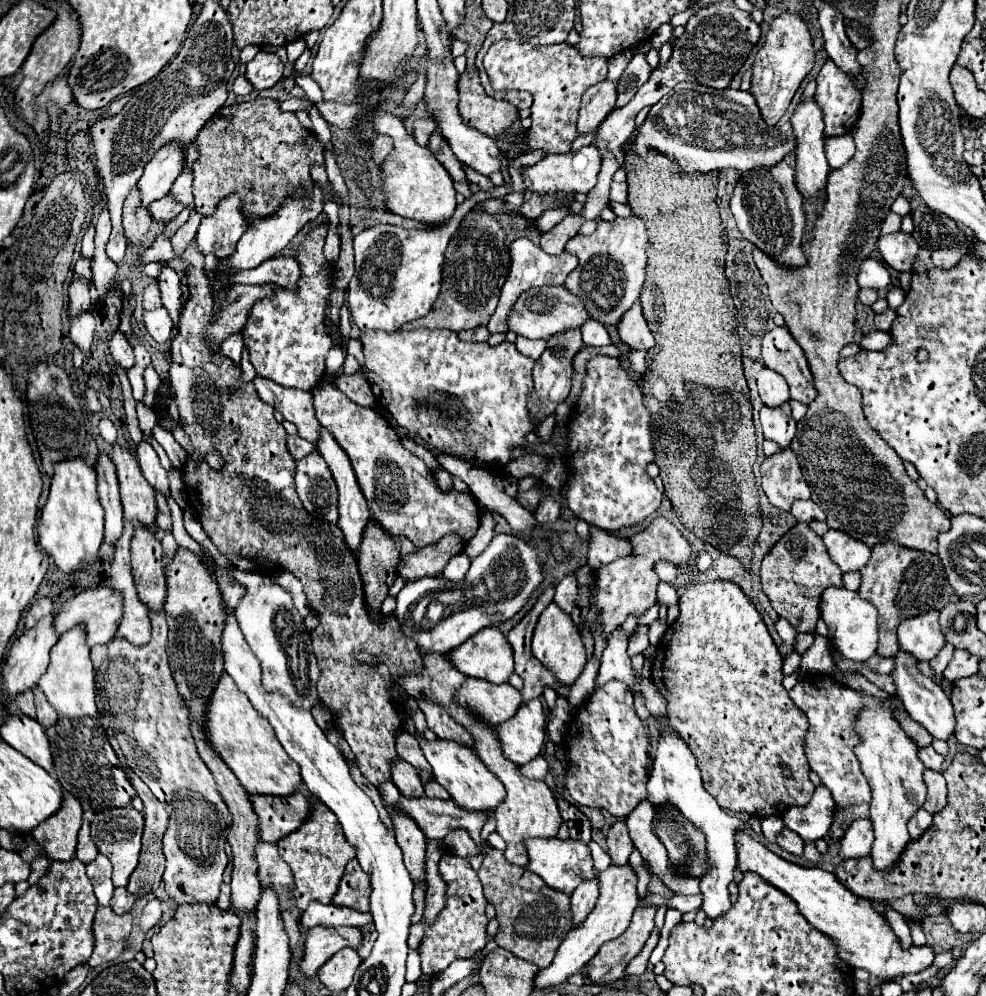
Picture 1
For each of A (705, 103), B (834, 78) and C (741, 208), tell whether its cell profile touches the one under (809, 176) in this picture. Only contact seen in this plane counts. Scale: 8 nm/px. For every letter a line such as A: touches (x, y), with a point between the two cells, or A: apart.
A: touches (795, 136)
B: touches (822, 116)
C: touches (795, 180)

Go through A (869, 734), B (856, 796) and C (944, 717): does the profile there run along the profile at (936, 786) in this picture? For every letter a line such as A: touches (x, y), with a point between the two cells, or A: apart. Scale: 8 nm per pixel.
A: touches (926, 788)
B: apart
C: apart

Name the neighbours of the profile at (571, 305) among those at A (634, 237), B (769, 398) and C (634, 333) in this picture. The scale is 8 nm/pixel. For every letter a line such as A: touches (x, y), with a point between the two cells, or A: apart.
A: touches (579, 298)
B: apart
C: apart

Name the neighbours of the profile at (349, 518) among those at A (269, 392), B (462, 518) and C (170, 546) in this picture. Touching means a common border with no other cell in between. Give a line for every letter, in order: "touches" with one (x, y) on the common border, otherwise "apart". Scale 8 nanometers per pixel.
A: touches (318, 439)
B: touches (351, 468)
C: apart

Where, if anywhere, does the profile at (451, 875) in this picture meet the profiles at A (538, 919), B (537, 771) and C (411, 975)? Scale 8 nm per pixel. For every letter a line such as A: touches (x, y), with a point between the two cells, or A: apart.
A: touches (482, 887)
B: apart
C: touches (420, 962)

